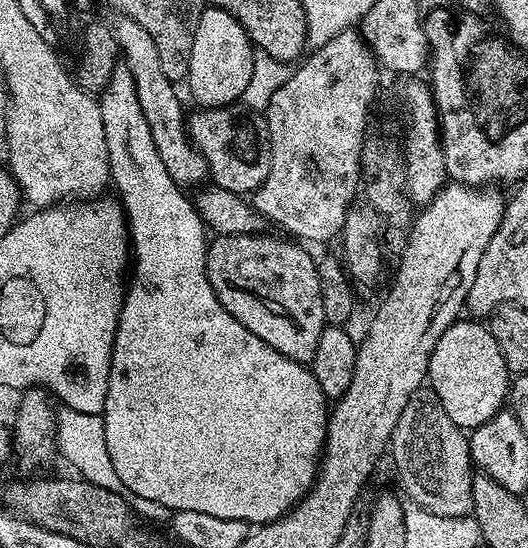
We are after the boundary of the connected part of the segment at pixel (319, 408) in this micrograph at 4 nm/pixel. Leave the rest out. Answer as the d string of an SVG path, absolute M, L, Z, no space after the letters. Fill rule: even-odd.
M116 65L98 100L101 125L105 125L105 145L111 170L110 182L113 187L115 183L120 197L123 198L123 211L127 214L125 226L129 232L129 247L133 252L133 271L135 267L135 276L132 279L130 276L129 286L123 297L123 308L119 314L115 344L111 350L109 393L105 397L105 409L102 414L105 445L109 445L109 457L113 460L113 469L117 469L117 477L121 477L128 492L132 491L139 499L160 503L161 506L168 507L168 512L193 509L196 513L209 513L209 517L225 517L252 525L272 523L274 519L280 519L287 514L315 484L315 474L319 472L323 454L323 442L327 439L329 400L321 393L321 385L317 385L317 377L313 377L310 366L293 361L277 353L277 349L265 345L265 341L261 341L257 333L249 333L249 329L245 329L245 325L241 325L241 321L237 321L237 317L229 314L219 303L217 293L207 276L208 228L202 217L195 212L195 204L189 198L188 192L177 186L173 177L169 177L169 169L165 169L165 161L161 161L153 145L153 133L149 133L149 123L145 121L145 113L141 113L133 73L129 73L126 65Z

